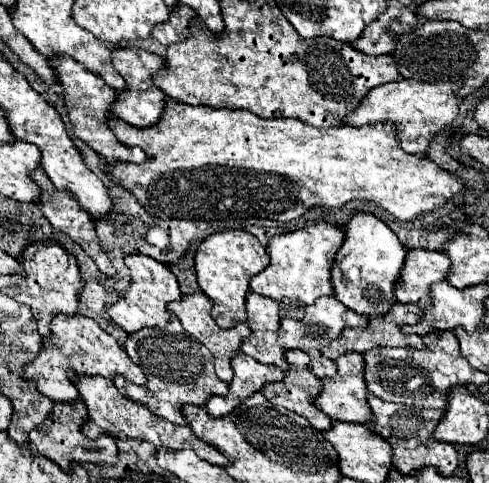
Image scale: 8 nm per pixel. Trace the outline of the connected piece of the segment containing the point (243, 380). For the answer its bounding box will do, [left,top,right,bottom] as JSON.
[204,351,284,417]

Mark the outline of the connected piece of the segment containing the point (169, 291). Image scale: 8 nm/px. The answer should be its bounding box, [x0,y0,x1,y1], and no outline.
[106,253,182,333]

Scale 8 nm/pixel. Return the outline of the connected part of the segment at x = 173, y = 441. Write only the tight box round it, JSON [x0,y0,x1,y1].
[68,369,230,467]

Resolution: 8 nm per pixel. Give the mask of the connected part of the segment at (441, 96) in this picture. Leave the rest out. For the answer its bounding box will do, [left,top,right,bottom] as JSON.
[344,79,462,155]

